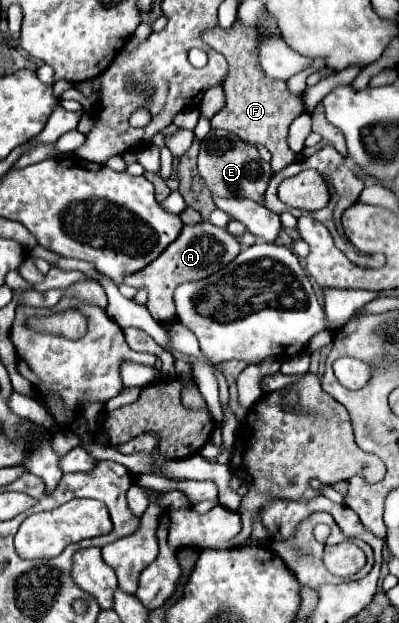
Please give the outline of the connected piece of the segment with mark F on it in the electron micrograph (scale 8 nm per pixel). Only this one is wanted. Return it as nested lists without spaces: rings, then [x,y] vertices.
[[[236,18],[230,30],[214,26],[210,30],[204,30],[202,38],[210,48],[224,54],[230,66],[230,74],[222,84],[226,92],[226,106],[212,116],[212,128],[222,128],[246,142],[258,142],[266,146],[272,154],[270,161],[272,172],[276,174],[284,166],[296,160],[296,154],[288,147],[286,138],[288,138],[288,126],[292,124],[292,120],[304,112],[304,102],[302,102],[302,96],[296,96],[288,90],[284,80],[272,80],[264,74],[258,62],[258,46],[262,42],[260,40],[262,32],[264,30],[260,30],[260,26],[256,30],[256,26],[244,26]]]

